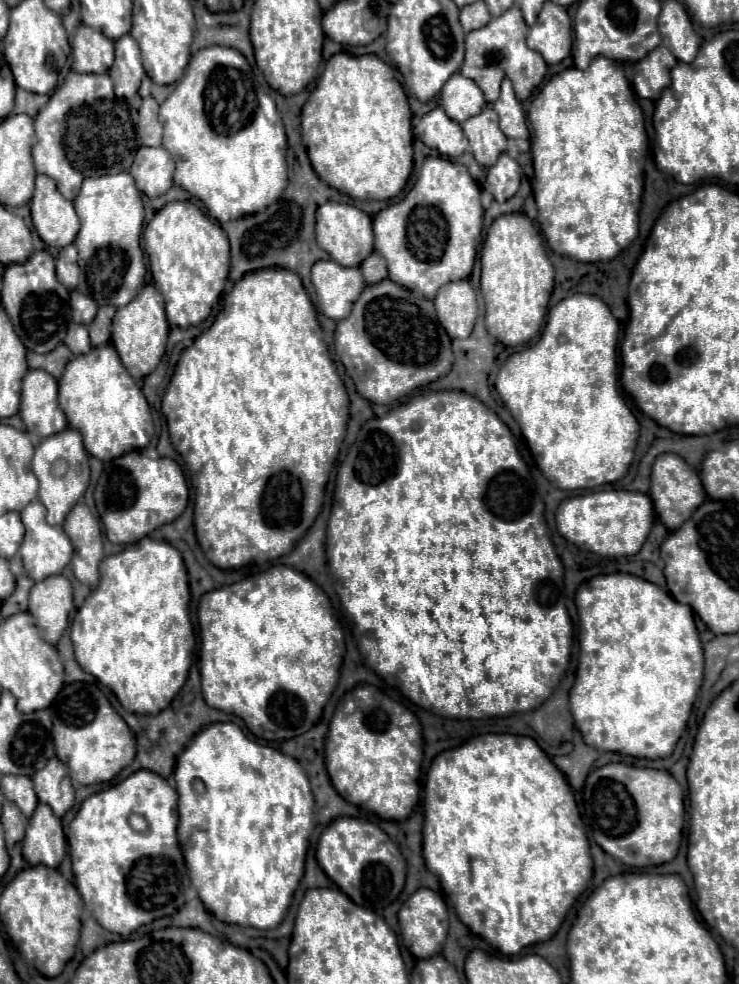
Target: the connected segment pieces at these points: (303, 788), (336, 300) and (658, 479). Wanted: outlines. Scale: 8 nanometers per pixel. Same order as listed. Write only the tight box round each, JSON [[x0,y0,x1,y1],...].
[[173,722,314,930],[311,260,365,320],[649,454,705,530]]

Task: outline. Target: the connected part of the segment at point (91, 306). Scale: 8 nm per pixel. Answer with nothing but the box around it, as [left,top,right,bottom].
[71,290,97,324]

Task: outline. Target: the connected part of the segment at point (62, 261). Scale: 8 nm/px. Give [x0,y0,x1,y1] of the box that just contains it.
[57,244,79,290]

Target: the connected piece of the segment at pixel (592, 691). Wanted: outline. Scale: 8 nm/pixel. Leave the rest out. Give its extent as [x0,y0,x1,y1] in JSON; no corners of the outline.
[569,574,703,760]

